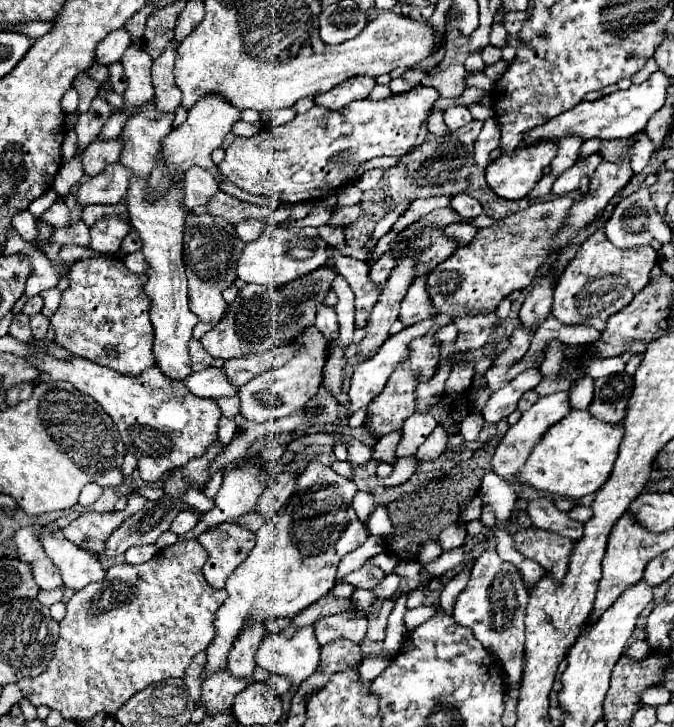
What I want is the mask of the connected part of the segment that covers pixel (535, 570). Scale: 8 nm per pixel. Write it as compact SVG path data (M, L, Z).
M524 561L522 565L518 565L520 573L524 573L524 581L528 581L528 587L534 587L536 579L542 577L544 569L536 563L536 561Z

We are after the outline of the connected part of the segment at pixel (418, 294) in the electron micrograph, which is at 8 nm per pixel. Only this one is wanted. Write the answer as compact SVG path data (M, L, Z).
M416 279L410 285L404 301L400 303L400 317L398 319L406 327L410 327L410 325L424 321L424 319L430 319L430 317L434 317L434 313L432 313L432 305L428 301L426 279Z

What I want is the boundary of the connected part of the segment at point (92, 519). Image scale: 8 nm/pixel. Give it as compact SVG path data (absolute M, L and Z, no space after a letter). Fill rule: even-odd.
M136 493L128 495L128 505L124 511L110 511L110 513L82 513L76 521L72 521L68 527L62 529L62 533L72 541L82 545L88 539L86 549L104 553L108 537L136 511L144 507L144 499Z

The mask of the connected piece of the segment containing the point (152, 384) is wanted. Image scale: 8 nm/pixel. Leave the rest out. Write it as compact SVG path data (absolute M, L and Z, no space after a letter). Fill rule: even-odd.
M36 343L26 345L32 351L28 363L46 373L52 381L72 383L78 391L94 397L102 409L106 409L116 423L126 449L136 455L138 473L146 483L158 481L174 467L186 465L192 457L200 457L200 453L204 453L204 449L218 437L218 419L222 417L222 411L216 401L192 395L182 381L172 385L172 381L168 381L156 367L146 369L138 377L126 377L78 355L58 359Z

